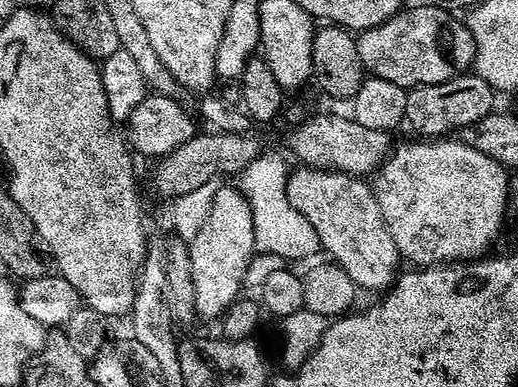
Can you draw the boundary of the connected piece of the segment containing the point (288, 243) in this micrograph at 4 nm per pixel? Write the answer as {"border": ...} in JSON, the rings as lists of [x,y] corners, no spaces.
{"border":[[[264,151],[242,171],[240,188],[252,207],[255,250],[284,259],[304,259],[319,252],[321,245],[312,225],[300,211],[290,206],[286,197],[289,174],[290,167],[287,167],[282,156]]]}

